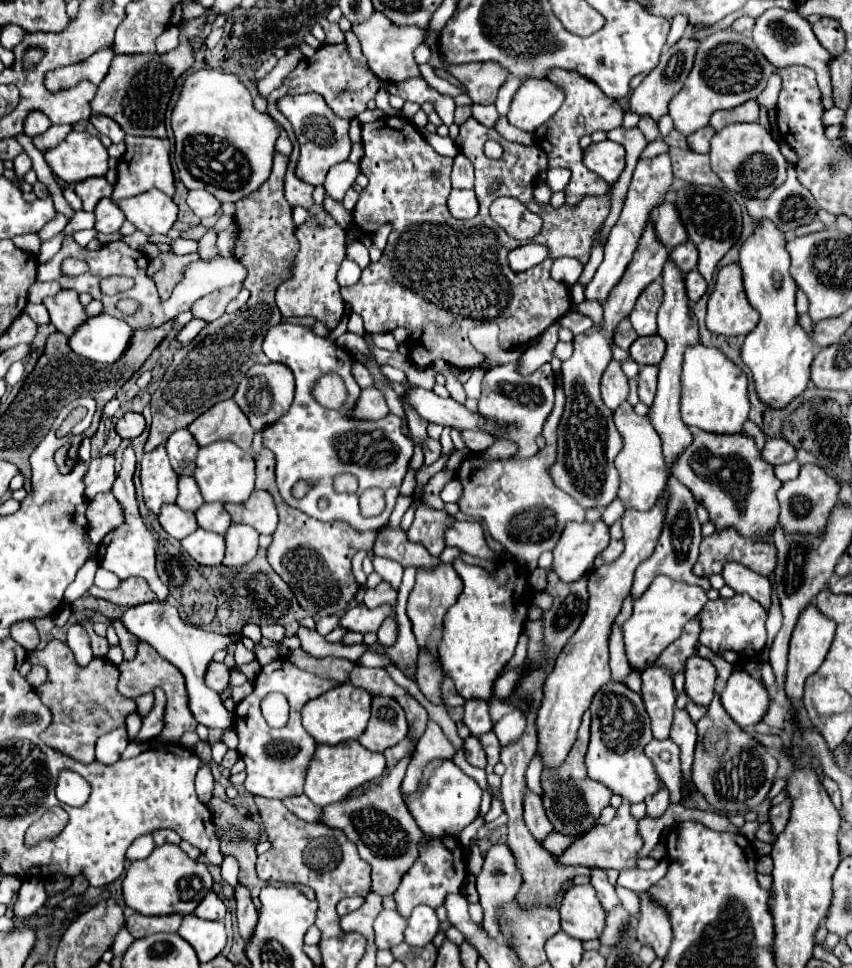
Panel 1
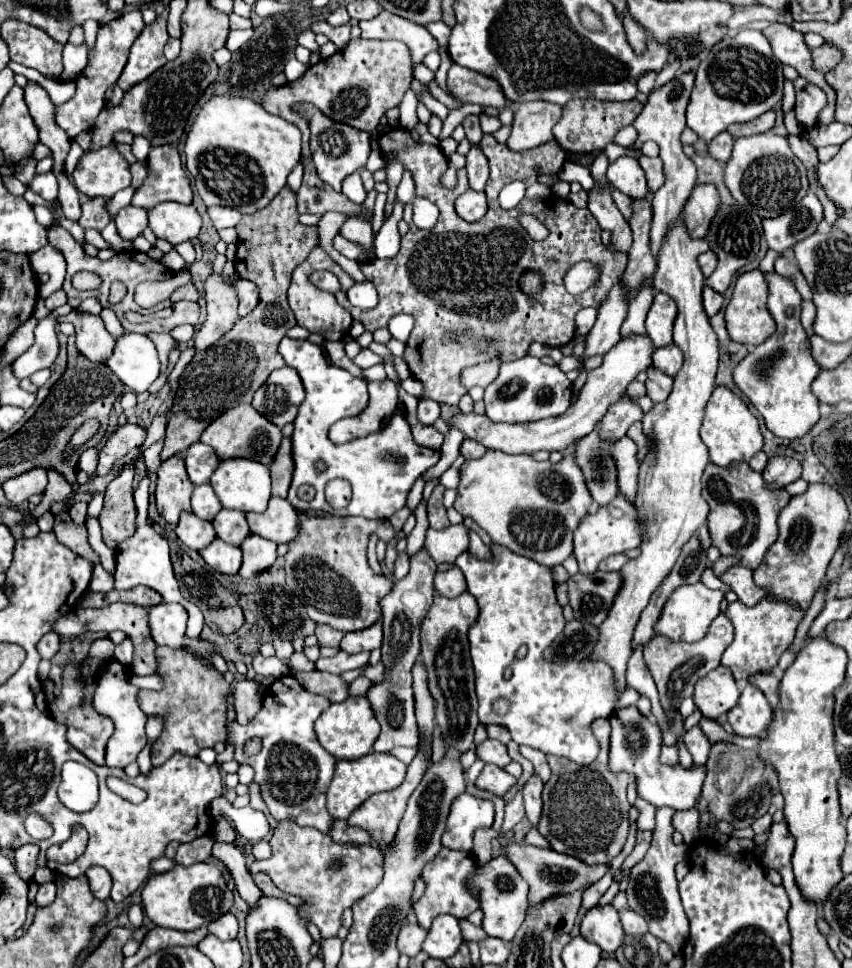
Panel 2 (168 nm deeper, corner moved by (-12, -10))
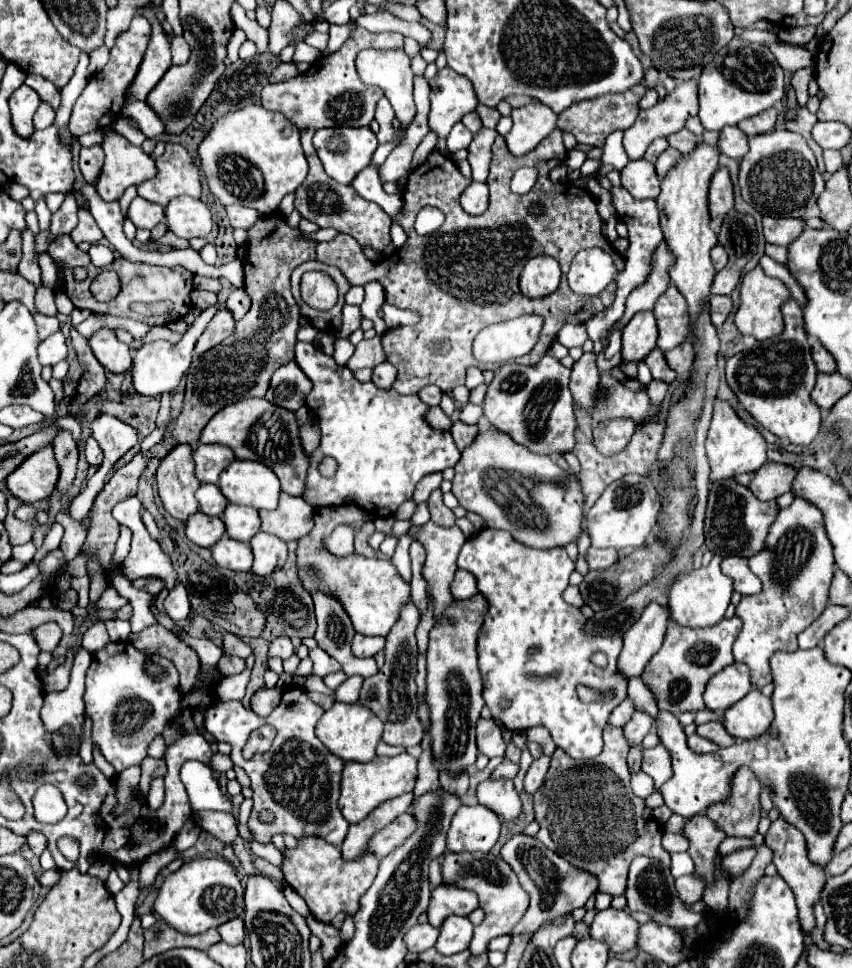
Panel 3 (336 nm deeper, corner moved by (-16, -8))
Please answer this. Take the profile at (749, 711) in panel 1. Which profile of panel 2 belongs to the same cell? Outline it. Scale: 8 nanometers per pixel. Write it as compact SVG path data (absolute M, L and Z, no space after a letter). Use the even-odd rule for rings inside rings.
M748 684L738 704L728 712L728 722L738 736L764 736L768 722L772 720L772 706L766 696L752 684Z

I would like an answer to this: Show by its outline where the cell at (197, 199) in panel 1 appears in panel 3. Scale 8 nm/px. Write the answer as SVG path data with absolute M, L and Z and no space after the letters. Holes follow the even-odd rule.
M226 206L226 214L228 214L232 228L244 228L244 230L250 228L260 216L256 210L244 208L244 206Z

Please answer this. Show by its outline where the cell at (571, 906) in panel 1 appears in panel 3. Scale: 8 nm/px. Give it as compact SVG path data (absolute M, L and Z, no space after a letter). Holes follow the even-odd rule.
M606 908L596 914L590 926L590 936L606 942L612 952L624 952L636 946L638 926L640 924L626 910Z

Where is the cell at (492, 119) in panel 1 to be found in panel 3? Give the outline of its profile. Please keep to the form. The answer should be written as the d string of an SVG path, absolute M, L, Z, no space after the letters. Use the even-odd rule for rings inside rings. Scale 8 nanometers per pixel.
M478 104L476 112L480 114L482 124L484 124L486 128L496 128L496 124L498 124L498 120L500 120L500 112L498 112L496 108L488 108L488 106L484 106L484 104Z

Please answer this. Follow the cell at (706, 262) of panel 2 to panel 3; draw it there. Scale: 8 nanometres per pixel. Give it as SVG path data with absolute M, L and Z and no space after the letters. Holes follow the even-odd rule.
M720 244L712 248L712 262L714 262L716 270L722 270L726 266L726 262L728 262L728 256L726 256L726 252L724 252L724 248Z

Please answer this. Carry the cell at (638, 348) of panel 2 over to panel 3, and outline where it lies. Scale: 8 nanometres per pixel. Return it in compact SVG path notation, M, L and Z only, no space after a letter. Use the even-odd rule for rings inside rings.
M636 314L622 330L622 364L642 362L658 344L658 330L654 314Z

